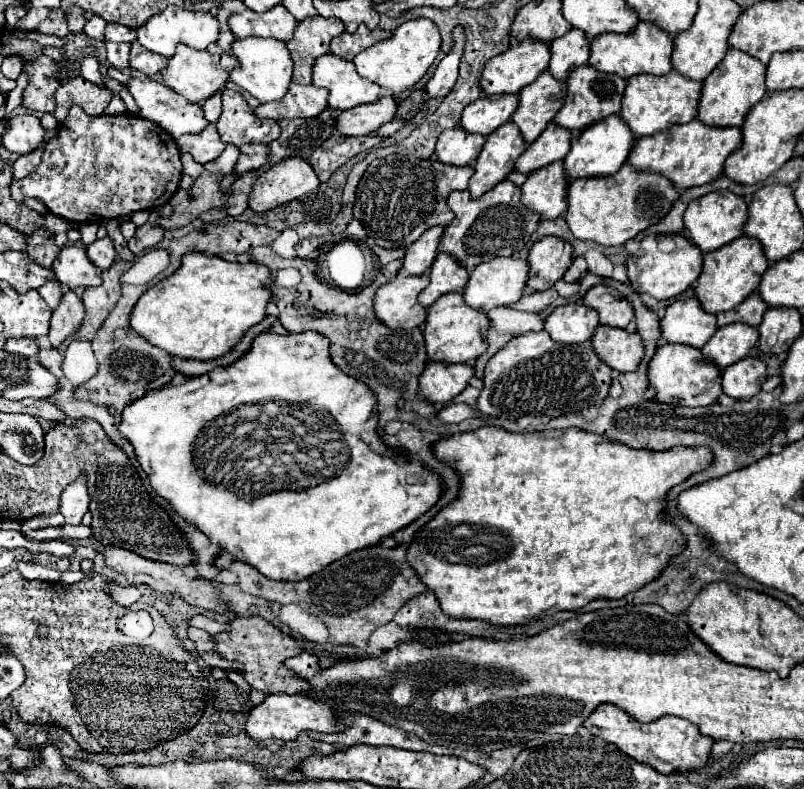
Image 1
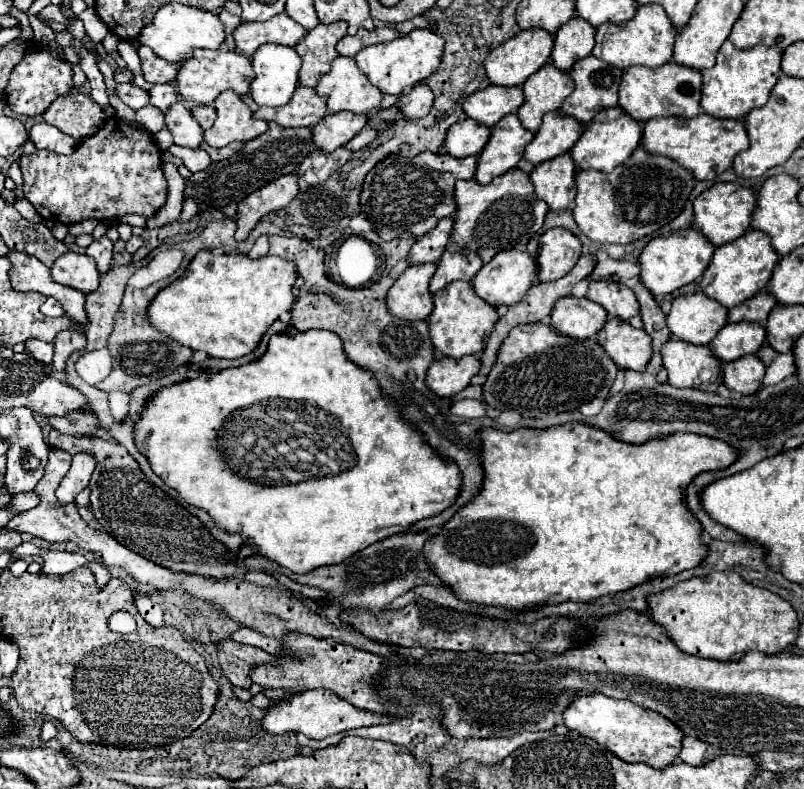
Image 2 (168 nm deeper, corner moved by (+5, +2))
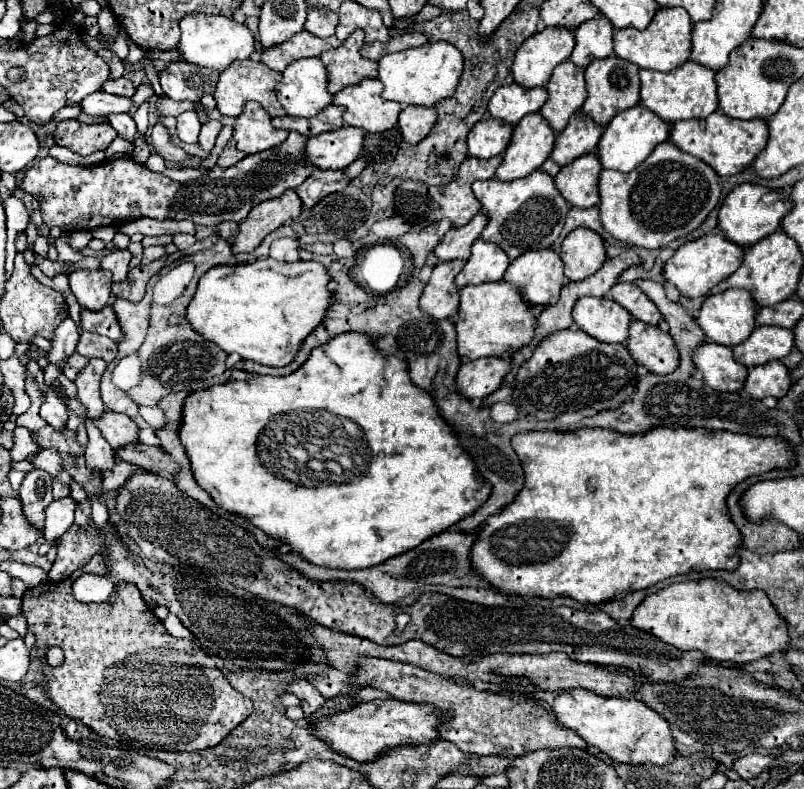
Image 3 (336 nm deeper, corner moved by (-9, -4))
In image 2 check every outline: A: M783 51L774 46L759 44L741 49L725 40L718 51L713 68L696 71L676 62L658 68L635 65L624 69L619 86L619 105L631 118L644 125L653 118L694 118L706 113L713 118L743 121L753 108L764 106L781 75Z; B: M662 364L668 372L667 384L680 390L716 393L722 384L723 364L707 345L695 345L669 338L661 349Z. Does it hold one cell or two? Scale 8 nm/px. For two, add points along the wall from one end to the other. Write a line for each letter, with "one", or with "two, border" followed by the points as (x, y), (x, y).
A: two, border (701, 71), (702, 81), (699, 105), (702, 111)
B: one

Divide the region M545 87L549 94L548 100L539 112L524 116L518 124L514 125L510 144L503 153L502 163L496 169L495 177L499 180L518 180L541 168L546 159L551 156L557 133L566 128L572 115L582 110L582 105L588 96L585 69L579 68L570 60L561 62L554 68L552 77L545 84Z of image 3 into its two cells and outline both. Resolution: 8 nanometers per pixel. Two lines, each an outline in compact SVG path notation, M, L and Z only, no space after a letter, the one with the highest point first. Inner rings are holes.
M570 60L561 62L554 68L545 87L549 94L548 100L539 113L556 133L560 133L568 125L570 117L582 110L588 96L585 69Z
M539 112L524 116L518 124L514 125L514 131L510 144L503 153L503 161L496 169L495 177L503 181L518 180L534 173L541 168L546 159L551 156L557 133L550 127L550 123Z

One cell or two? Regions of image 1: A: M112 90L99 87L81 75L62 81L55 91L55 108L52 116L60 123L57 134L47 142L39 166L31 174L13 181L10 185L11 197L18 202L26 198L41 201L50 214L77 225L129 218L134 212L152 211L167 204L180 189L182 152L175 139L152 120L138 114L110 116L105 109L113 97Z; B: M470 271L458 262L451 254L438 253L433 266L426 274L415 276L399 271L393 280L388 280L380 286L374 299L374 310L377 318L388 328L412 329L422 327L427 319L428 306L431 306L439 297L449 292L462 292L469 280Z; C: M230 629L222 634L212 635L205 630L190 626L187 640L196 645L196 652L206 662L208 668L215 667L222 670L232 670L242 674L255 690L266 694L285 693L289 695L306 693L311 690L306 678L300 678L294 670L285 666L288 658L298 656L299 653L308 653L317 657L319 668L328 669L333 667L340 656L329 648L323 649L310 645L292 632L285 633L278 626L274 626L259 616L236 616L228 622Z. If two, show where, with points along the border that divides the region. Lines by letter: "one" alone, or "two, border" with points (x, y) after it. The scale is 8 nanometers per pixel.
A: two, border (104, 113), (88, 115), (76, 104), (68, 110), (64, 120), (59, 122)
B: two, border (428, 273), (429, 282), (417, 297), (427, 307)
C: two, border (214, 635), (217, 652), (227, 659), (237, 661), (243, 668), (242, 673)

